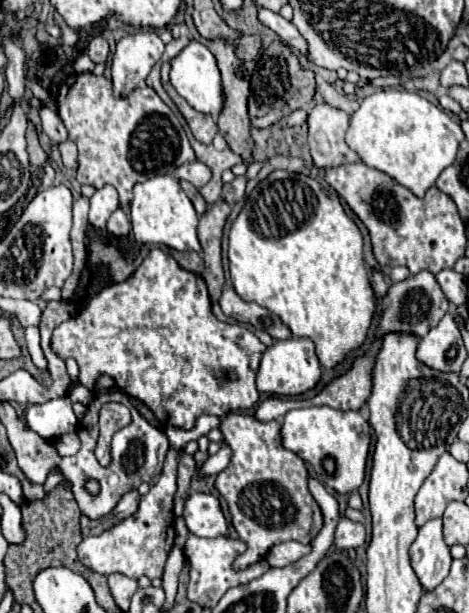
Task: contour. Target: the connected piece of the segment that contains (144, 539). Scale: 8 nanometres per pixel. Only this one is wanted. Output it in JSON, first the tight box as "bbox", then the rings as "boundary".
{"bbox":[78,450,178,578],"boundary":[[[170,450],[164,462],[164,470],[158,482],[150,488],[146,496],[142,496],[140,506],[134,516],[122,520],[114,528],[106,530],[100,536],[88,536],[78,544],[78,558],[90,570],[110,576],[110,574],[124,574],[130,578],[160,578],[164,570],[164,562],[168,552],[174,546],[174,518],[172,518],[172,504],[176,494],[176,464],[178,464],[178,450]]]}

